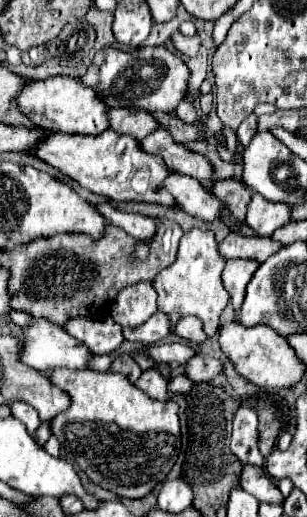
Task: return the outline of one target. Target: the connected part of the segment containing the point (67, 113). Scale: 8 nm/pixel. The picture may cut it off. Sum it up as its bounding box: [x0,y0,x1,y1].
[16,75,110,135]

